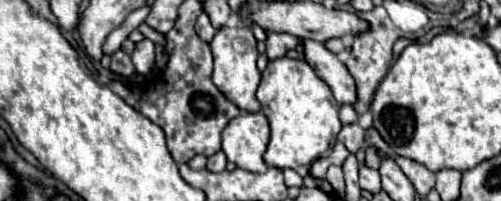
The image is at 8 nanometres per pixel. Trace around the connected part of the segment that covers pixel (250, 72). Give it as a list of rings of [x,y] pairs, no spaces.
[[[222,27],[216,37],[212,39],[212,53],[214,53],[214,85],[226,95],[228,101],[232,101],[240,111],[256,113],[260,111],[260,103],[256,99],[256,87],[260,83],[260,71],[256,67],[258,59],[258,49],[256,49],[256,39],[252,31],[246,29],[230,29]]]

